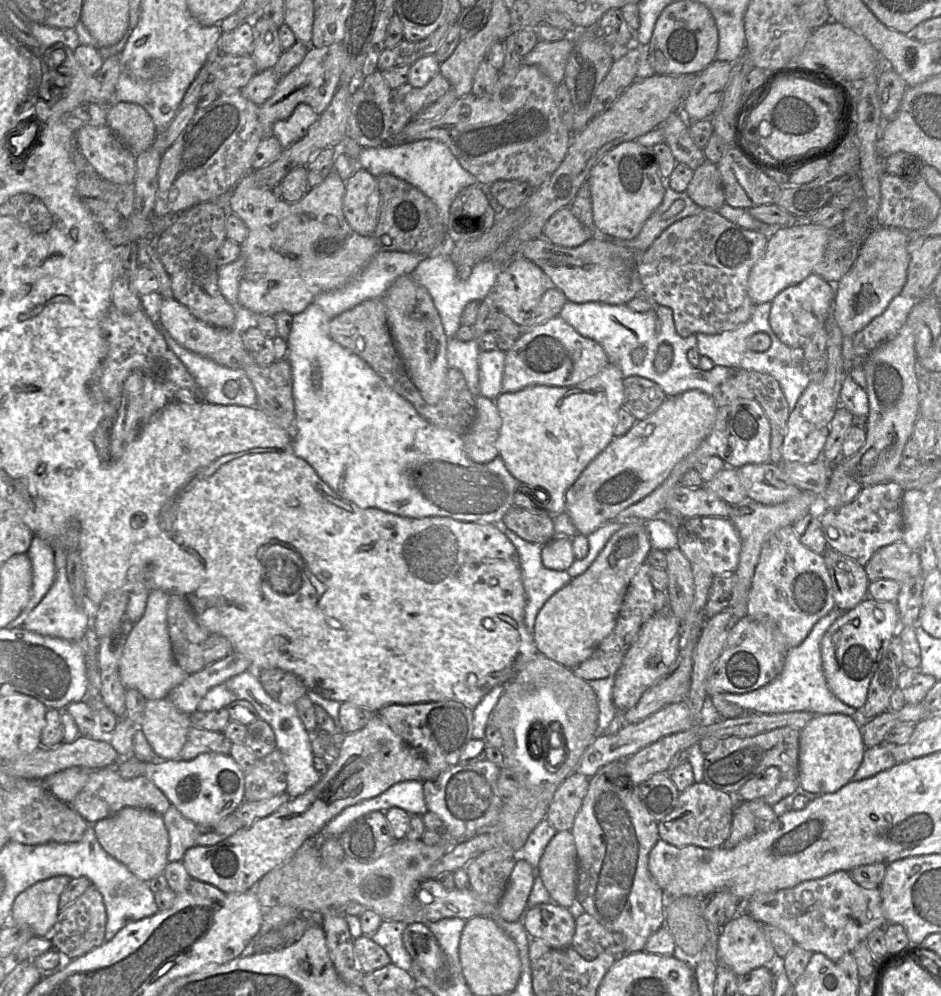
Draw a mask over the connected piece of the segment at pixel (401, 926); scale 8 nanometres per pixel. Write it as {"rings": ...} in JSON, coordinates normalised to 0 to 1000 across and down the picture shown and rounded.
{"rings":[[[407,924],[394,943],[411,956],[417,968],[437,977],[439,963],[427,945],[433,929],[428,925]]]}

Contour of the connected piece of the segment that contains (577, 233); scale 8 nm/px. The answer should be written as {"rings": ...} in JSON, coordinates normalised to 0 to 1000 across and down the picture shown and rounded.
{"rings":[[[598,208],[584,218],[577,229],[576,238],[599,248],[613,248],[631,237],[608,214]]]}

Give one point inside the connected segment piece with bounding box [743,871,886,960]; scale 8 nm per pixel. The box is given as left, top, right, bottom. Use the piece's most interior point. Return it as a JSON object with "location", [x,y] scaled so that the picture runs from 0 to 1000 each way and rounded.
{"location":[883,919]}

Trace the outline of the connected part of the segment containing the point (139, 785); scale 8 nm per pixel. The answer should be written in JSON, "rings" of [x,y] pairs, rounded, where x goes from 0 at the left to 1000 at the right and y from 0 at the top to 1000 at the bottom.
{"rings":[[[123,769],[99,774],[91,788],[75,805],[75,810],[94,827],[100,827],[135,810],[160,813],[172,819],[181,809],[176,799],[155,779],[132,783],[125,777]]]}

